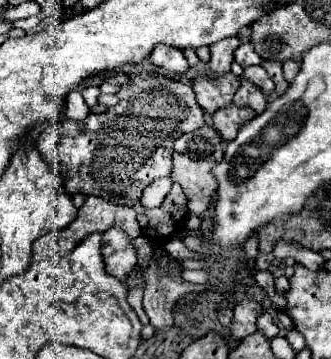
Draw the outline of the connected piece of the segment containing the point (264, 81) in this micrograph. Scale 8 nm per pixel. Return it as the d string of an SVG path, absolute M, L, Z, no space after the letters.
M247 66L243 74L249 76L249 80L251 80L255 86L259 86L263 92L273 92L273 90L275 90L273 80L269 78L269 74L265 72L263 66Z

